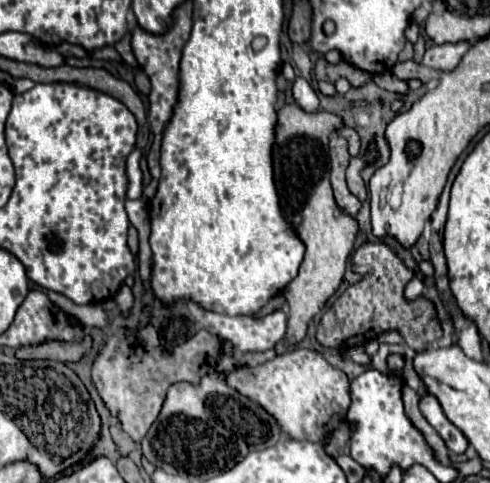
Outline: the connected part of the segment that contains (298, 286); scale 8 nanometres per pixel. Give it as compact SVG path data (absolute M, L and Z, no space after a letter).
M286 104L278 110L276 140L272 148L274 184L286 222L290 222L290 226L306 246L298 276L284 290L284 298L290 308L288 330L284 340L280 342L284 348L292 348L294 344L304 340L308 322L326 306L328 298L338 290L346 270L346 260L358 232L356 220L346 216L336 206L330 188L328 134L340 126L342 120L328 112L308 114L296 104Z

